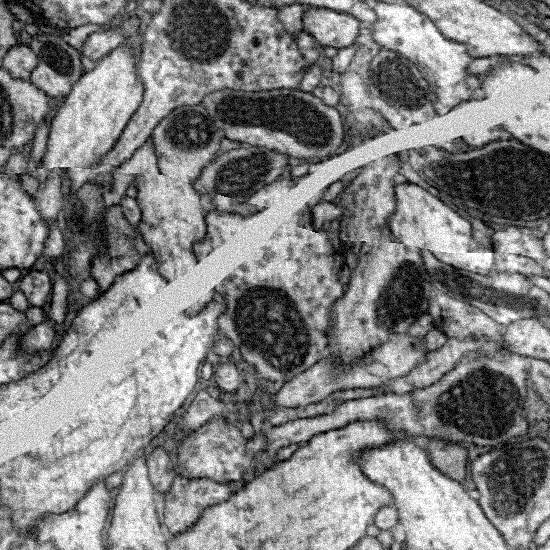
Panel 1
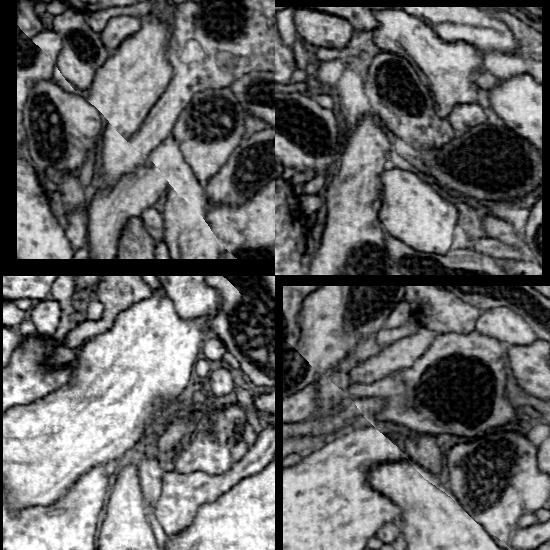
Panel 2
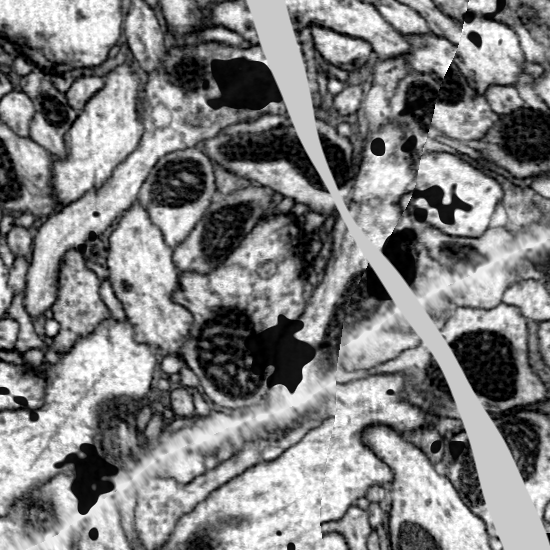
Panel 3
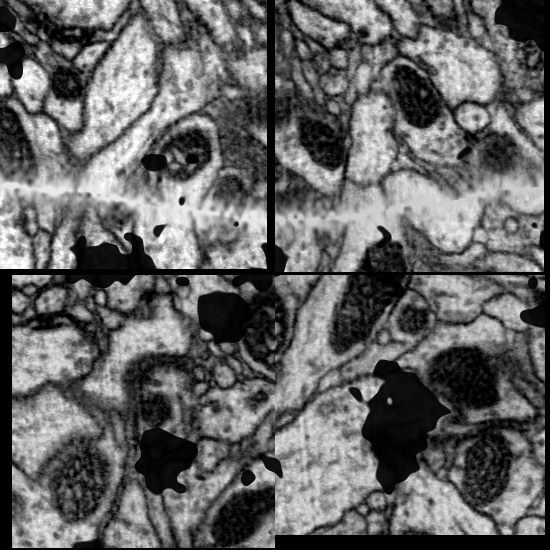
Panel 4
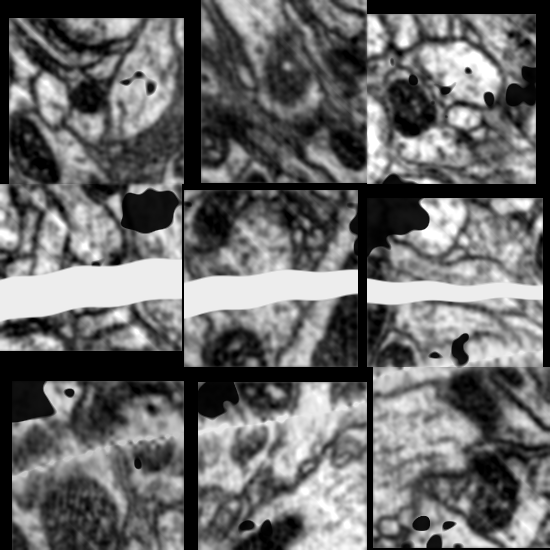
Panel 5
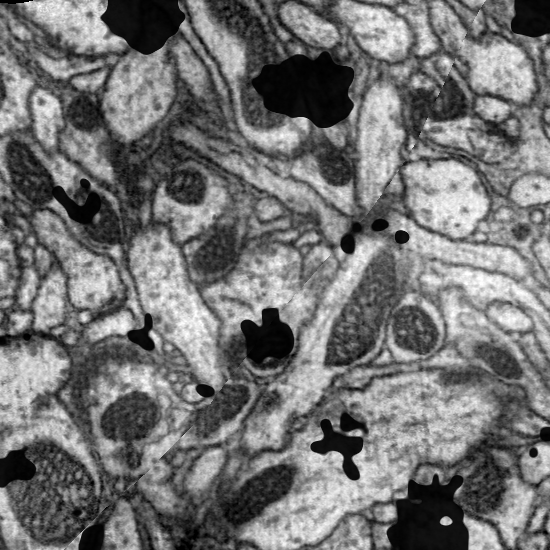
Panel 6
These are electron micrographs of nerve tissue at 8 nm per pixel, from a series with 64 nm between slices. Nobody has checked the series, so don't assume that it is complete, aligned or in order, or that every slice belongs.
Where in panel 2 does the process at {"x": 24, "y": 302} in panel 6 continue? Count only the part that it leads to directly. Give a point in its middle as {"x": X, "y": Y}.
{"x": 77, "y": 223}

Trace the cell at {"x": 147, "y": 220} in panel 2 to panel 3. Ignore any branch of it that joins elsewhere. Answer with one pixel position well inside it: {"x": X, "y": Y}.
{"x": 96, "y": 252}

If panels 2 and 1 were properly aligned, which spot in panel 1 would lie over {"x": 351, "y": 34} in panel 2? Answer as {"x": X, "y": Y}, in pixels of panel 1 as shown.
{"x": 356, "y": 32}

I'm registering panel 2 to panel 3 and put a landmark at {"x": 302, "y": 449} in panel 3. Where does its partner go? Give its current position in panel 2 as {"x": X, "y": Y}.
{"x": 324, "y": 456}

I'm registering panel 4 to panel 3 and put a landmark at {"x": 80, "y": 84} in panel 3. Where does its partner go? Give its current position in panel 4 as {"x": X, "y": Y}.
{"x": 91, "y": 48}

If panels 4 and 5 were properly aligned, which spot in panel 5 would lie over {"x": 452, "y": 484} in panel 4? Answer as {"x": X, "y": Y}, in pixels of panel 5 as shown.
{"x": 462, "y": 509}

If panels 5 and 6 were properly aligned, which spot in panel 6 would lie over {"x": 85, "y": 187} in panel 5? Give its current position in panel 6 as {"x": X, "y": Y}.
{"x": 88, "y": 236}

